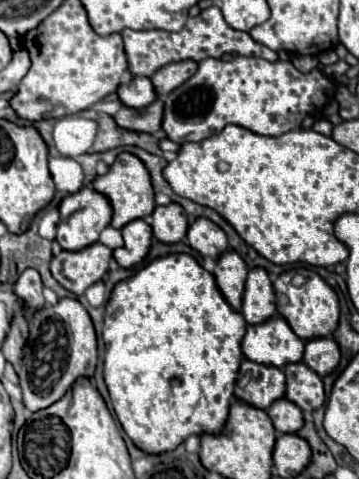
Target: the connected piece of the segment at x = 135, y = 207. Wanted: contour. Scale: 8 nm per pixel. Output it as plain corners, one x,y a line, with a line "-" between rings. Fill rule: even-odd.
122,152
116,162
108,168
108,174
104,176
98,176
94,182
92,182
94,190
104,194
112,206
112,222
110,226
112,228
124,228
128,222
132,220
140,220
140,218
146,218
154,212
156,204
154,204
154,192
152,192
152,184
150,184
150,176
148,176
148,170
146,166
132,154
128,152

